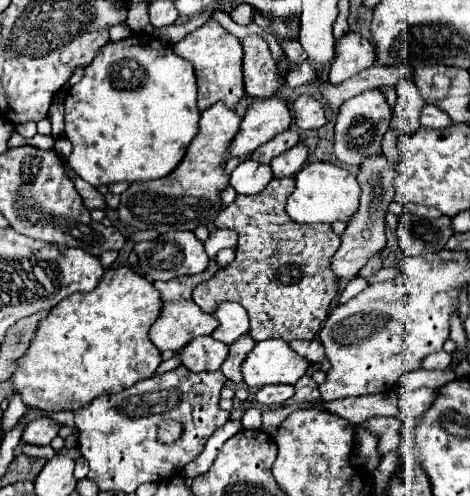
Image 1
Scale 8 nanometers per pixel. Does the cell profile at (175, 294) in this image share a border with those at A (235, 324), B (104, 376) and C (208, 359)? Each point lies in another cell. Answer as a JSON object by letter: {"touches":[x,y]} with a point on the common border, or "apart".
{"A":{"touches":[217,325]},"B":{"touches":[156,318]},"C":{"touches":[191,340]}}

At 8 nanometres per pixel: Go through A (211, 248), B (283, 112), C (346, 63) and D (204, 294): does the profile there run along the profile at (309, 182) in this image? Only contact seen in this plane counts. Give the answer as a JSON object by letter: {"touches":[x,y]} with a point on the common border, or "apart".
{"A":"apart","B":"apart","C":"apart","D":{"touches":[292,218]}}

